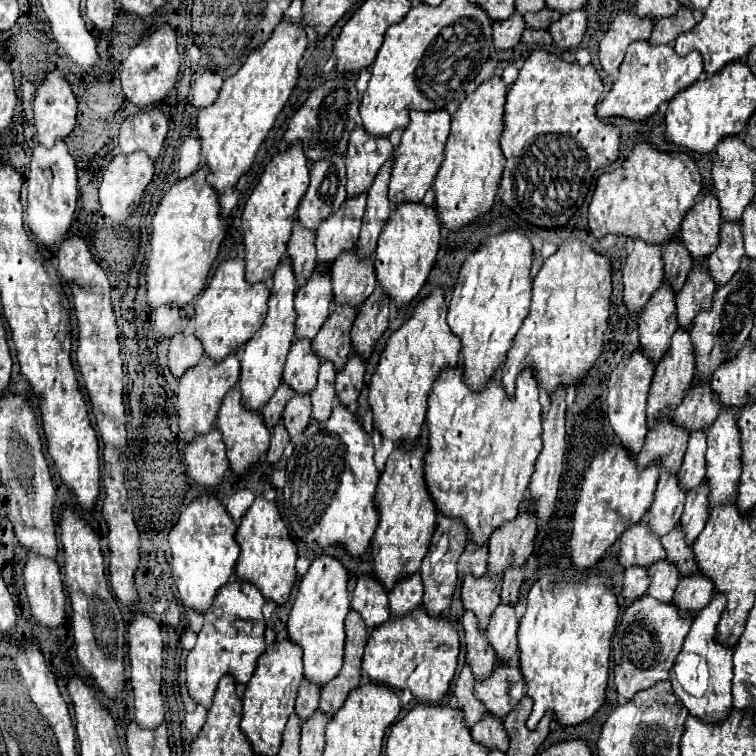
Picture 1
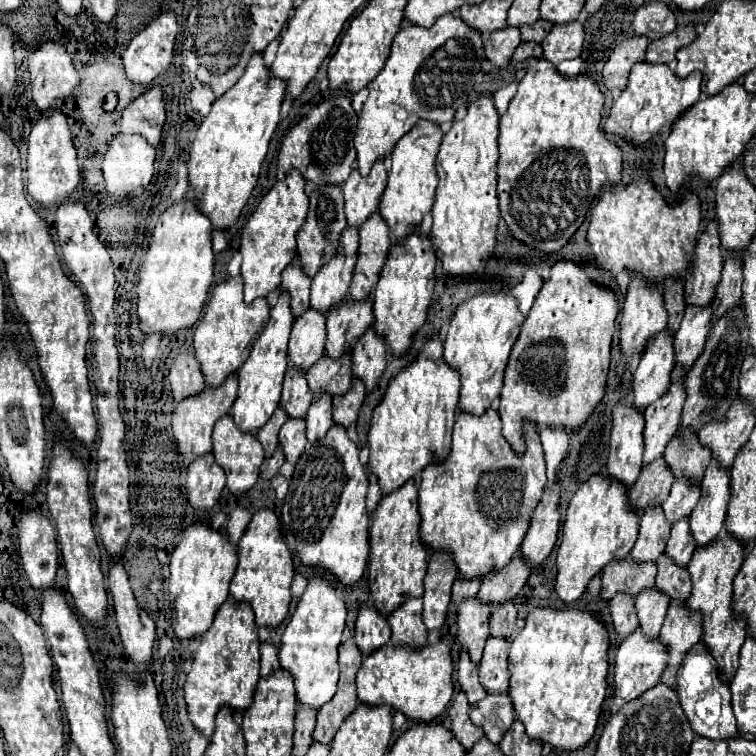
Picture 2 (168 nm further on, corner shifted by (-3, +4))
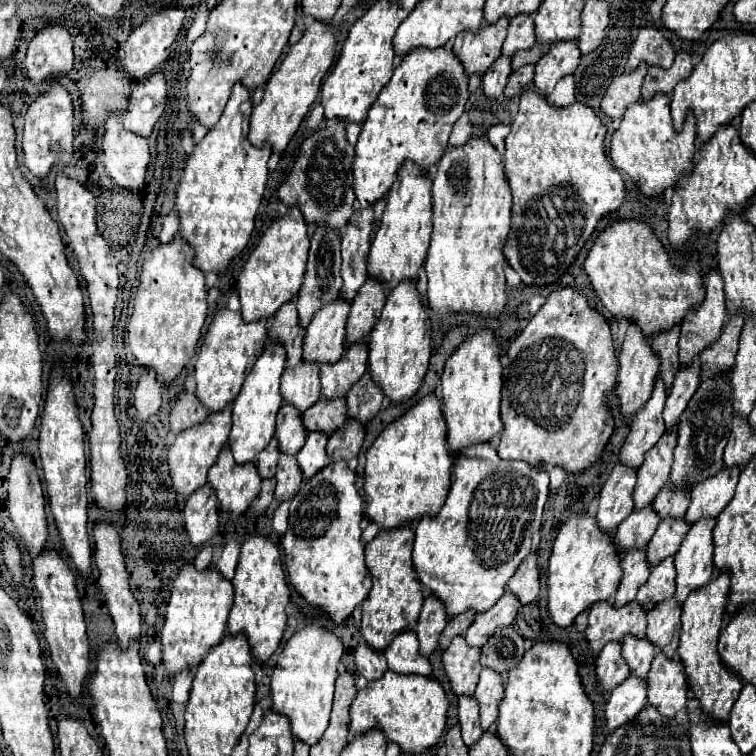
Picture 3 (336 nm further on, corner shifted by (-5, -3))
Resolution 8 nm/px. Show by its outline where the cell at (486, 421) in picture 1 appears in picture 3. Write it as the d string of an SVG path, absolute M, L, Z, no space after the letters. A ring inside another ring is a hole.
M478 443L460 451L454 457L452 485L444 507L436 517L424 517L416 527L412 549L416 577L444 603L448 617L456 617L470 609L474 613L488 611L504 595L510 577L532 551L532 539L538 533L542 509L548 499L548 473L544 469L536 471L526 467L518 467L518 471L520 473L506 473L506 461L498 459L490 443Z

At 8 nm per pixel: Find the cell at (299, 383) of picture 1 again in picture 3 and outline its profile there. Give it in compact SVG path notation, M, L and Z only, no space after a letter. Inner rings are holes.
M286 403L282 405L278 419L276 419L276 439L278 439L278 451L286 455L296 455L306 441L306 429L302 427L302 415L286 407Z

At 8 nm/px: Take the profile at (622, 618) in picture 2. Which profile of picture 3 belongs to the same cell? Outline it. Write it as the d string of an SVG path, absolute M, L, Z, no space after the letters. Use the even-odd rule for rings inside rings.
M608 643L596 663L596 687L600 695L614 691L628 677L626 663L622 663L622 645Z

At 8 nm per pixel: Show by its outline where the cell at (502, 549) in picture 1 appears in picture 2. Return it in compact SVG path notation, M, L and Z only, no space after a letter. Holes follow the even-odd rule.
M516 552L510 564L506 564L504 568L494 568L484 576L478 596L480 600L490 602L492 606L496 606L500 600L516 598L518 592L528 582L528 576L530 576L530 566L522 558L522 554Z

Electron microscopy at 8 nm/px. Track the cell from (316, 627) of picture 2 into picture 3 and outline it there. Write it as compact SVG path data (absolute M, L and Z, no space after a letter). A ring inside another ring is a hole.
M308 623L306 629L294 633L286 647L278 657L278 665L272 675L270 697L272 697L272 711L290 719L290 729L294 739L314 745L324 735L328 727L328 717L332 709L332 695L334 695L334 681L336 681L336 667L344 647L340 639L320 627L318 623Z

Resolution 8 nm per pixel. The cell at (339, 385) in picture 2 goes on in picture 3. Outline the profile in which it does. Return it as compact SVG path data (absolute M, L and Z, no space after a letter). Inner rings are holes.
M320 399L314 407L310 407L310 411L306 411L306 415L302 415L302 423L308 433L320 431L330 437L346 423L346 401L330 399L330 403L326 403Z

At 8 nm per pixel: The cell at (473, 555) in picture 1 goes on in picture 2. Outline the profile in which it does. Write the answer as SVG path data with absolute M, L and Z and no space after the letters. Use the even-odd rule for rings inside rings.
M458 576L456 582L454 582L452 600L458 604L464 598L470 598L470 596L478 594L478 588L480 588L480 576L476 576L476 578L462 578L462 576Z

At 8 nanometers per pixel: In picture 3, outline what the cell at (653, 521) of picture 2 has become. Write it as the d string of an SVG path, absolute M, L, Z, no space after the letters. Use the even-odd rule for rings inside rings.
M634 549L634 551L624 553L620 567L624 575L614 595L614 607L624 607L626 603L632 603L638 587L646 583L650 575L650 567L646 565L646 549Z

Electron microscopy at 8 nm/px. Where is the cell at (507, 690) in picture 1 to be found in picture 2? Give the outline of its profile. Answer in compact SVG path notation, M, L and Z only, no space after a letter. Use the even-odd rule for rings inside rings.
M508 692L490 694L484 700L476 702L470 708L470 720L484 728L488 740L498 744L504 732L514 722L514 708L512 708L510 694Z

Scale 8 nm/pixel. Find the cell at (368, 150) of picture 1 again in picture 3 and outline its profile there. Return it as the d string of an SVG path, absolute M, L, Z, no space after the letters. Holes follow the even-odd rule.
M374 207L366 211L360 209L360 215L352 215L346 231L342 231L342 299L352 303L364 281L368 279L366 261L370 249Z

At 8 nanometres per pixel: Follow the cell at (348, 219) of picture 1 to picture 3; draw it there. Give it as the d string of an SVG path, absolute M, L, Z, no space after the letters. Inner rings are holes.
M338 299L328 307L322 307L322 311L314 315L302 343L304 361L324 365L324 363L336 363L344 355L344 337L346 337L344 327L348 311L350 303Z

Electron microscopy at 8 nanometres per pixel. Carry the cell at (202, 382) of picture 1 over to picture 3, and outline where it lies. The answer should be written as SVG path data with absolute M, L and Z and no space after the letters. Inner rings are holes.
M228 405L224 411L210 413L208 421L202 423L202 427L192 427L190 431L184 431L170 445L166 459L168 459L168 471L170 471L170 477L172 477L172 489L178 495L182 495L184 499L190 497L196 489L200 489L206 483L208 469L214 465L218 453L226 445L228 435L230 435L230 427L232 427L230 411L232 411L232 407Z

